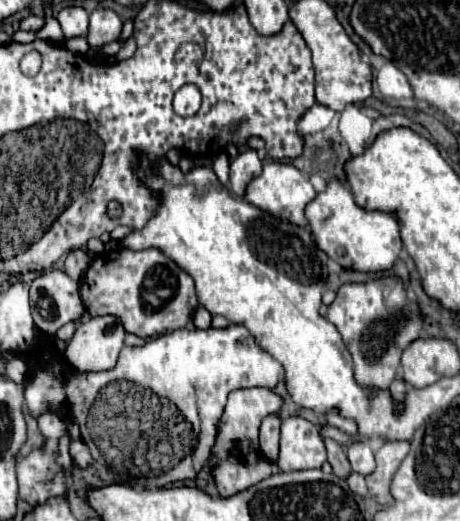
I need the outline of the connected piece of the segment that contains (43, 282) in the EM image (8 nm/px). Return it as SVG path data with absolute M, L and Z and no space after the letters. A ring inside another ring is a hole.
M50 270L30 284L30 304L34 324L42 336L54 336L64 324L78 322L84 316L84 304L80 298L78 282L66 276L62 270Z

